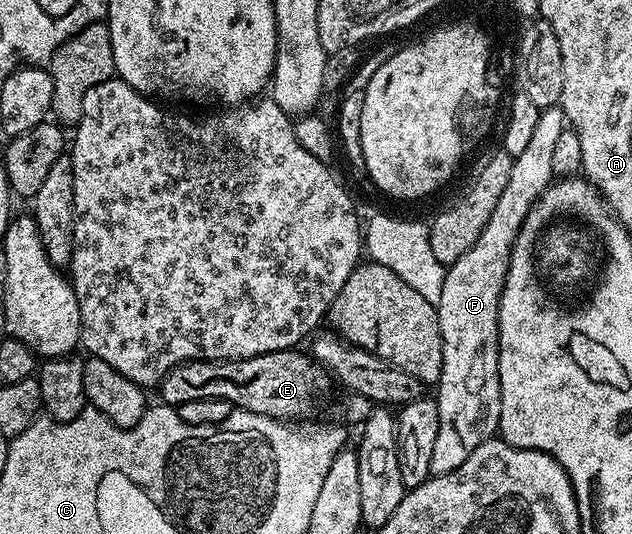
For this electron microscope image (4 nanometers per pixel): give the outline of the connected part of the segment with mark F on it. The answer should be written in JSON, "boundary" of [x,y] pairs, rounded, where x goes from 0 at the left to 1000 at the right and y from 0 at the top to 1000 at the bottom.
{"boundary":[[[884,199],[862,200],[854,210],[851,234],[845,234],[845,257],[832,270],[826,287],[815,290],[807,316],[807,331],[801,339],[801,354],[794,369],[788,369],[788,384],[782,384],[782,399],[775,399],[775,414],[769,429],[756,444],[756,451],[725,489],[718,489],[703,509],[699,526],[699,556],[688,567],[693,586],[693,609],[699,624],[699,699],[695,717],[687,725],[687,745],[693,758],[693,820],[687,826],[687,848],[680,856],[680,891],[704,890],[756,833],[780,820],[791,805],[791,775],[794,773],[794,736],[791,734],[791,700],[788,699],[788,669],[791,667],[791,618],[788,616],[788,571],[794,556],[794,541],[801,526],[801,511],[810,479],[810,461],[823,434],[823,423],[832,414],[839,391],[848,382],[848,371],[875,341],[877,270],[896,243],[892,210]]]}

